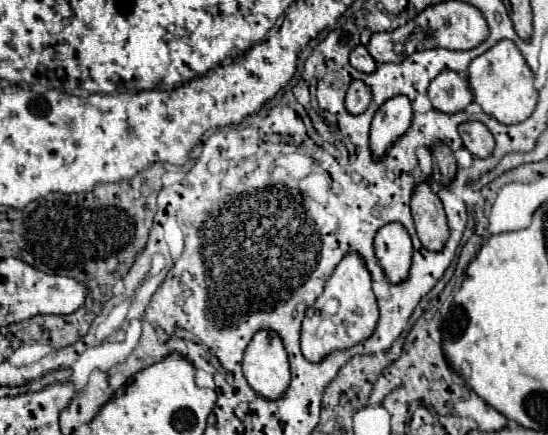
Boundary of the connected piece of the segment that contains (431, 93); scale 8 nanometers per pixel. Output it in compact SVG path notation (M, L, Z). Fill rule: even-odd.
M455 71L439 73L431 81L427 89L427 97L431 99L431 105L435 111L441 111L447 115L465 111L465 107L473 101L467 79L461 79Z

